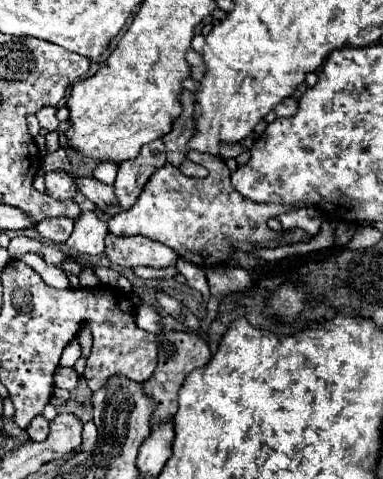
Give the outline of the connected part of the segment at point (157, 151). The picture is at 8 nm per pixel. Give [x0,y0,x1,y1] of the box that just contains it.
[113,140,167,210]

